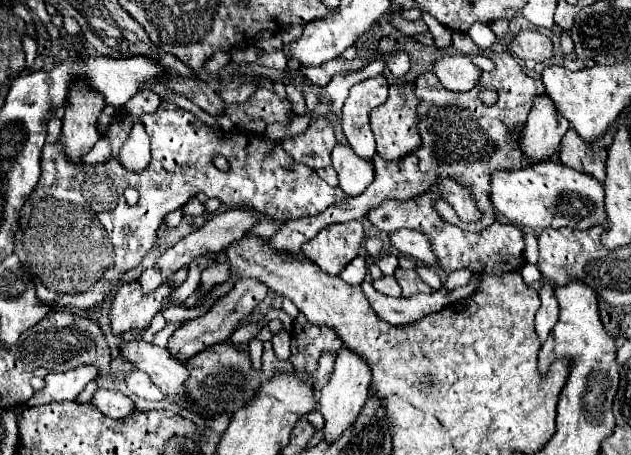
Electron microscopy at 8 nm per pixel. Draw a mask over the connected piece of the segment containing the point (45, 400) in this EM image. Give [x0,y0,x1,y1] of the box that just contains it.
[25,366,97,406]

